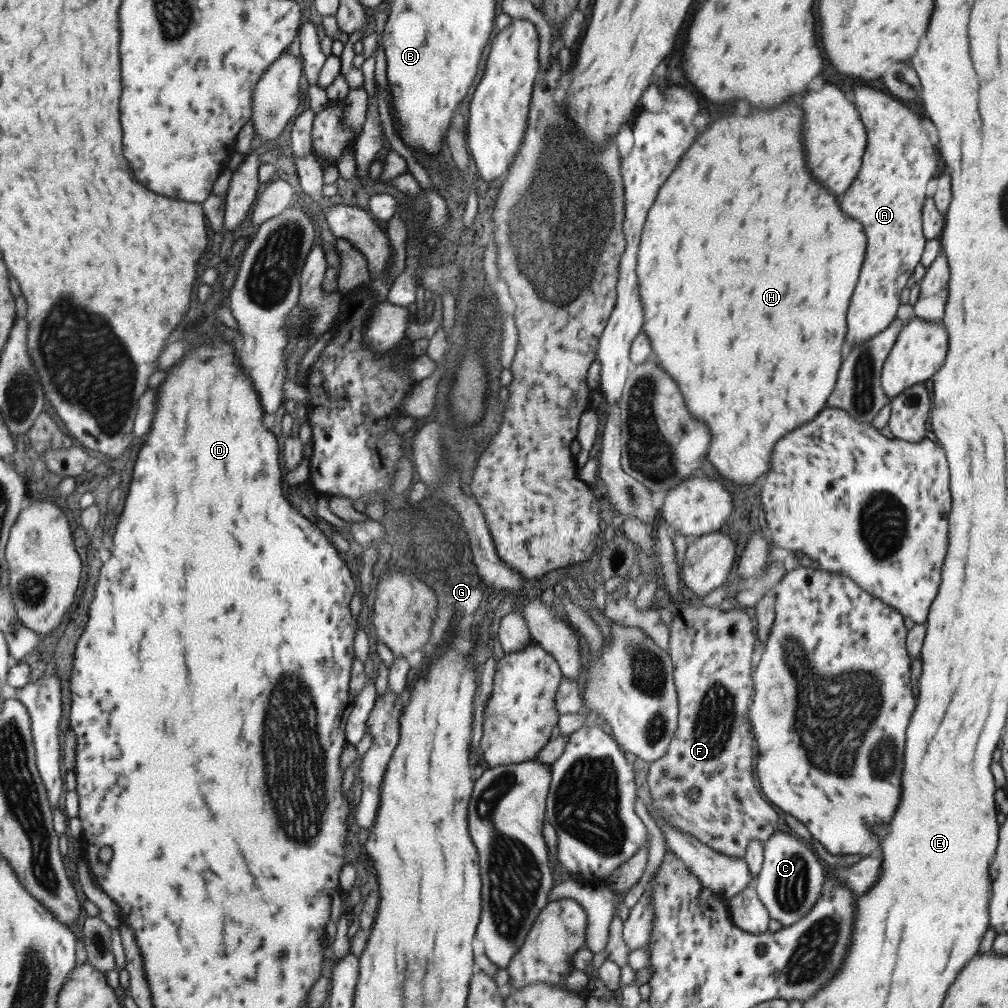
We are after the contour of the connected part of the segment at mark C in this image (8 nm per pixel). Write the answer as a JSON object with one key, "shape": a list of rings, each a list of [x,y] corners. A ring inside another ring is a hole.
{"shape":[[[775,830],[762,845],[762,865],[754,878],[753,887],[769,918],[781,927],[803,918],[821,894],[825,867],[809,844],[801,843],[782,831]]]}

